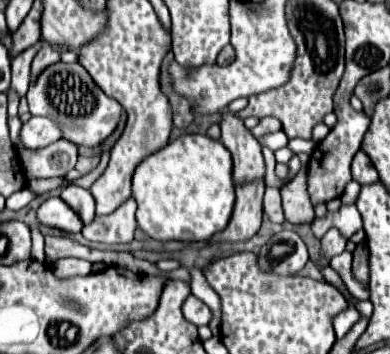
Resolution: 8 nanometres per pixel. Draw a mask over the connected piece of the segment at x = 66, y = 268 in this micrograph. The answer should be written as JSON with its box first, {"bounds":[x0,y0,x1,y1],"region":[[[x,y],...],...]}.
{"bounds":[53,259,93,277],"region":[[[59,259],[53,263],[53,271],[57,277],[73,277],[73,275],[85,275],[91,273],[93,265],[85,259]]]}

